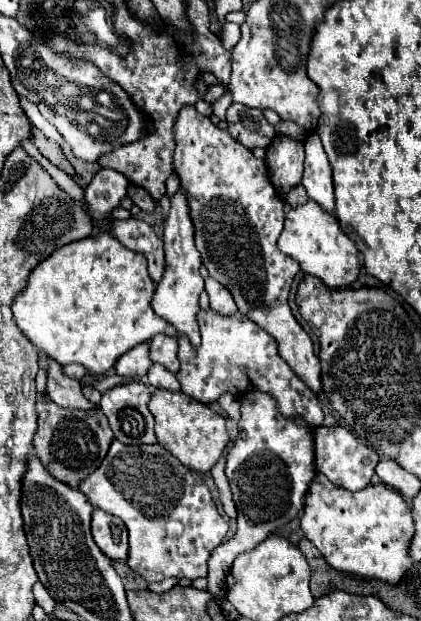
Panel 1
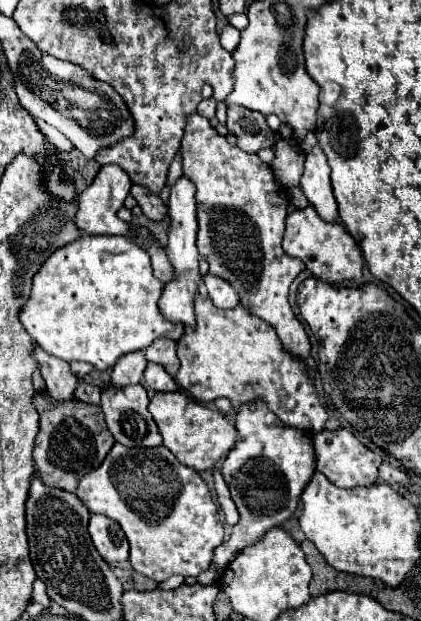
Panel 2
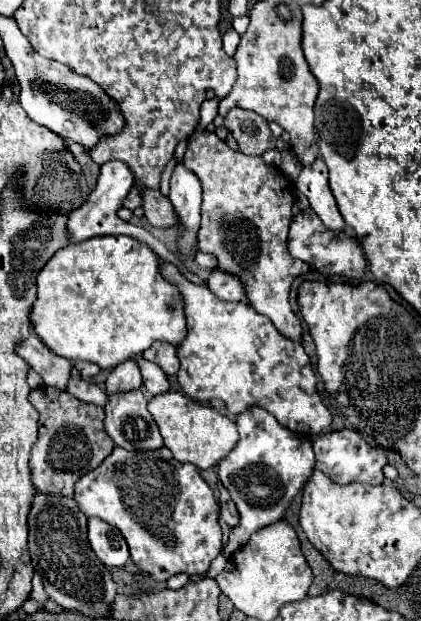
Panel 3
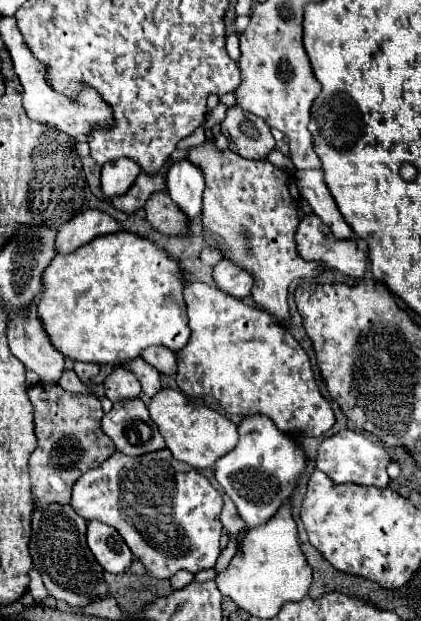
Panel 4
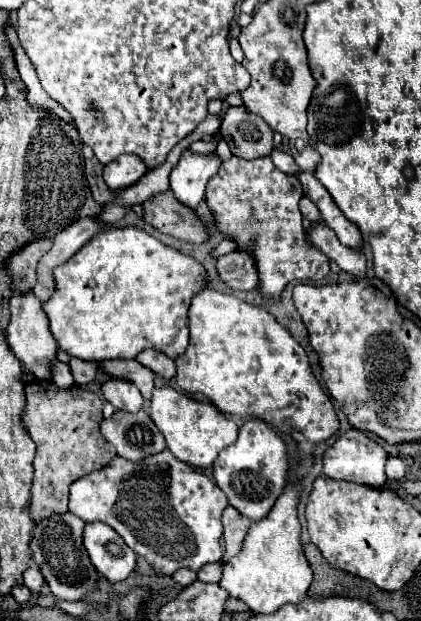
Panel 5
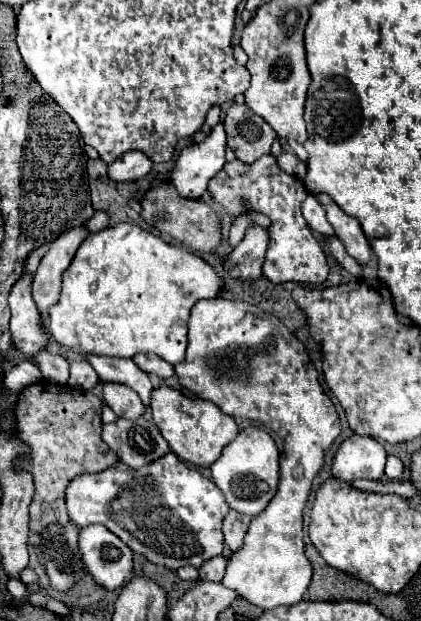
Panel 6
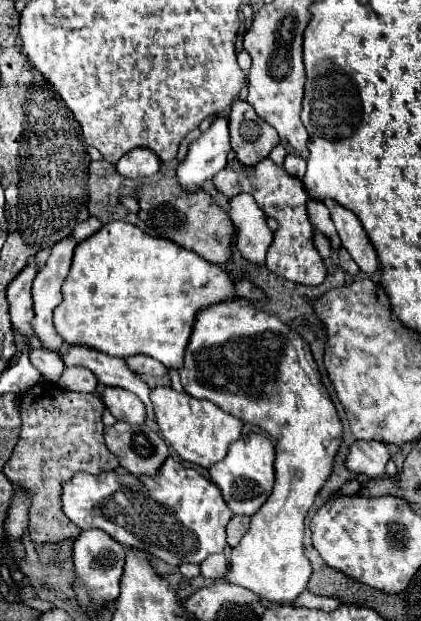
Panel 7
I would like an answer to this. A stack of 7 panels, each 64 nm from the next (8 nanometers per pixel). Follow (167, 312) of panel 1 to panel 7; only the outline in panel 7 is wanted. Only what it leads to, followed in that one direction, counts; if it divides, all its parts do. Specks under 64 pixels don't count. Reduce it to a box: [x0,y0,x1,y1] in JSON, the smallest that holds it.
[176,116,230,190]

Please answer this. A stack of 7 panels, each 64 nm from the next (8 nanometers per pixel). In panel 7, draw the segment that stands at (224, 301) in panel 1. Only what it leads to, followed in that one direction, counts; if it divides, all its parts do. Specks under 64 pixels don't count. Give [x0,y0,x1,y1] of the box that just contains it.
[228,194,274,264]

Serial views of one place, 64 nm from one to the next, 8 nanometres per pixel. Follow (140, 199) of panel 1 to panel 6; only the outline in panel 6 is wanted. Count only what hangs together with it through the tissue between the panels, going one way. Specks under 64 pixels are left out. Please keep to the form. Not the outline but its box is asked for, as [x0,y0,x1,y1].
[142,182,222,252]

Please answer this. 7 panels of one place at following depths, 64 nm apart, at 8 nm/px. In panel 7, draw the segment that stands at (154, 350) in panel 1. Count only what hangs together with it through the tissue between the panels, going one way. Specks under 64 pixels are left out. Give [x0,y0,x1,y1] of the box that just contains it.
[124,356,166,376]

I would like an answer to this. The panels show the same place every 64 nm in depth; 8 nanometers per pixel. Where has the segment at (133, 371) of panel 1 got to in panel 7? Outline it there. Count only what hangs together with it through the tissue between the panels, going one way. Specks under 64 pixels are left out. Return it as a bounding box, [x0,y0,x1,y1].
[104,386,146,424]

